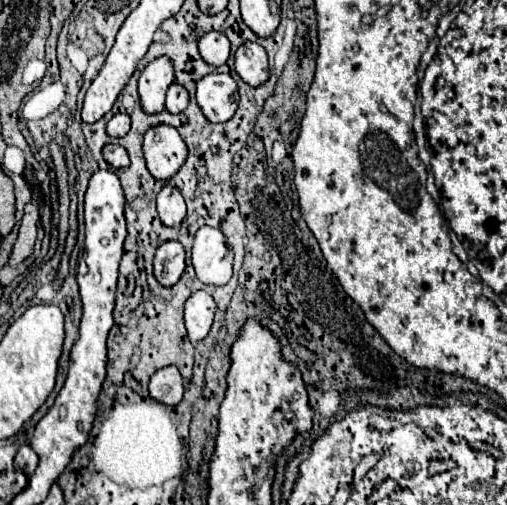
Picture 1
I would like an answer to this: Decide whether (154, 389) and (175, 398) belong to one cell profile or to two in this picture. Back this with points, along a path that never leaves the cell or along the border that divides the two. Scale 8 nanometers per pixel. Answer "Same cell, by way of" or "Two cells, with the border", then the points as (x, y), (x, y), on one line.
Same cell, by way of (165, 394)

